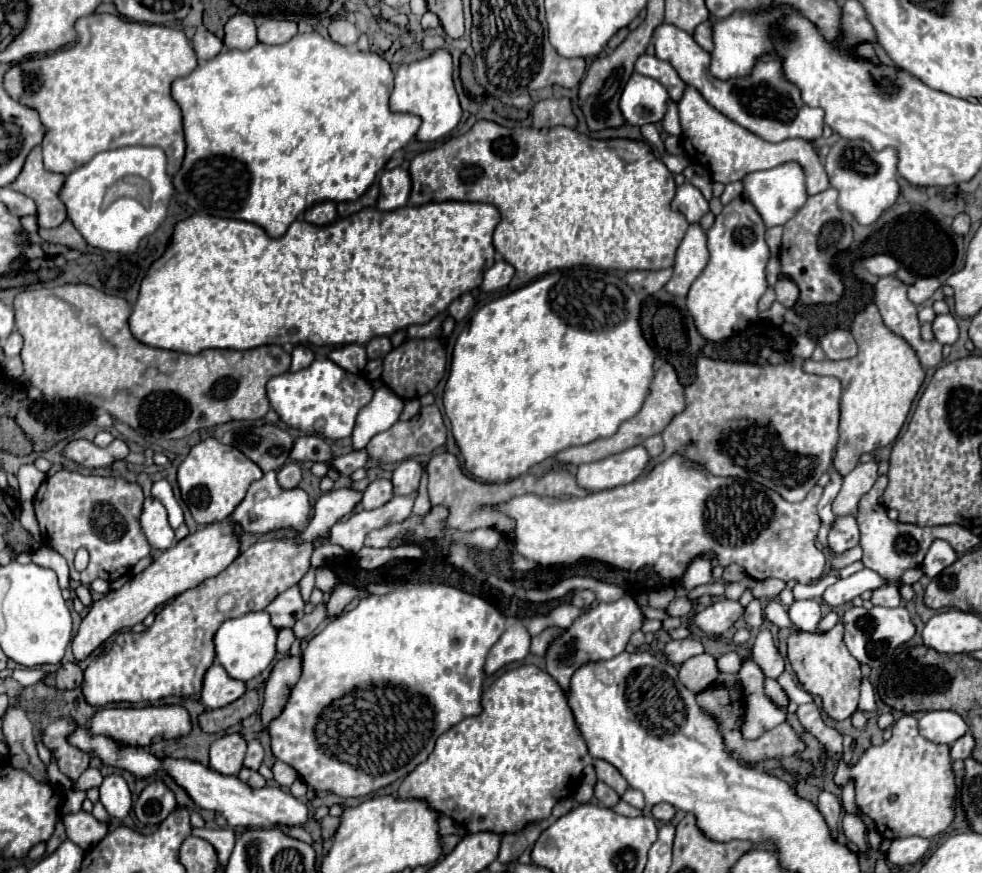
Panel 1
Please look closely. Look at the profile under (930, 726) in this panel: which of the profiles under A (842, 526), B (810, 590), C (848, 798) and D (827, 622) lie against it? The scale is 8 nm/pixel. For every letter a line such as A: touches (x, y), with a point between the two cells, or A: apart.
A: apart
B: apart
C: apart
D: apart

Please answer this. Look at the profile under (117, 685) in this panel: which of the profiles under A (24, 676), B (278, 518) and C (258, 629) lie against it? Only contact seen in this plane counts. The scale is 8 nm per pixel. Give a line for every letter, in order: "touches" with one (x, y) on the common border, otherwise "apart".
A: apart
B: touches (307, 523)
C: touches (225, 621)

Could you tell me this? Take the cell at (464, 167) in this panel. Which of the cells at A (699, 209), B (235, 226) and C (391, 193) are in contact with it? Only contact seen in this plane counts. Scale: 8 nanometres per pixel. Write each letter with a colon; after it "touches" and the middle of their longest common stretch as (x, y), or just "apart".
A: touches (676, 210)
B: touches (469, 201)
C: touches (411, 184)

